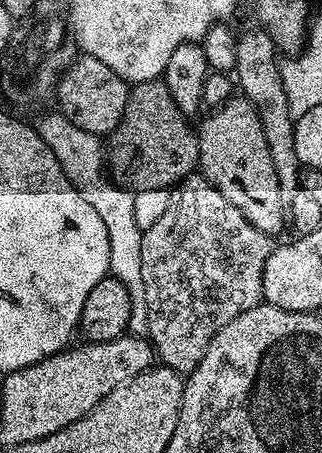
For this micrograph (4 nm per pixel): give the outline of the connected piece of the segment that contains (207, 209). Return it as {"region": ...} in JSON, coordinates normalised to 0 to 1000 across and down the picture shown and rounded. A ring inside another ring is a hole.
{"region":[[[587,389],[565,404],[571,422],[550,426],[534,439],[534,455],[522,457],[509,475],[494,481],[463,508],[444,510],[438,521],[441,534],[441,627],[450,629],[450,667],[444,682],[460,689],[460,731],[457,744],[466,748],[475,766],[497,764],[547,764],[547,775],[534,781],[528,806],[562,830],[581,830],[596,823],[602,812],[615,812],[615,804],[627,795],[627,786],[640,777],[640,768],[652,759],[652,751],[674,737],[702,715],[714,715],[714,706],[727,706],[752,689],[764,689],[776,680],[811,673],[820,647],[814,645],[814,600],[826,592],[826,574],[839,565],[839,556],[851,547],[848,519],[814,512],[801,503],[789,503],[789,494],[776,494],[776,486],[764,486],[764,477],[752,477],[752,468],[739,468],[739,459],[727,459],[727,450],[714,450],[714,442],[702,442],[702,433],[689,433],[689,424],[677,424],[677,415],[665,415],[649,402],[637,402],[630,391]]]}

